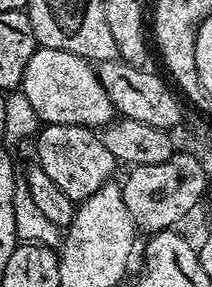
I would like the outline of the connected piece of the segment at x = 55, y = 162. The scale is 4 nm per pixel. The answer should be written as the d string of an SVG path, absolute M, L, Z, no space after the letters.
M47 124L39 127L36 133L37 140L37 164L46 171L48 178L52 178L52 182L56 182L56 187L64 190L64 194L68 194L68 198L75 202L92 198L96 190L115 179L114 155L108 151L108 146L104 146L101 135L95 129L67 124Z

